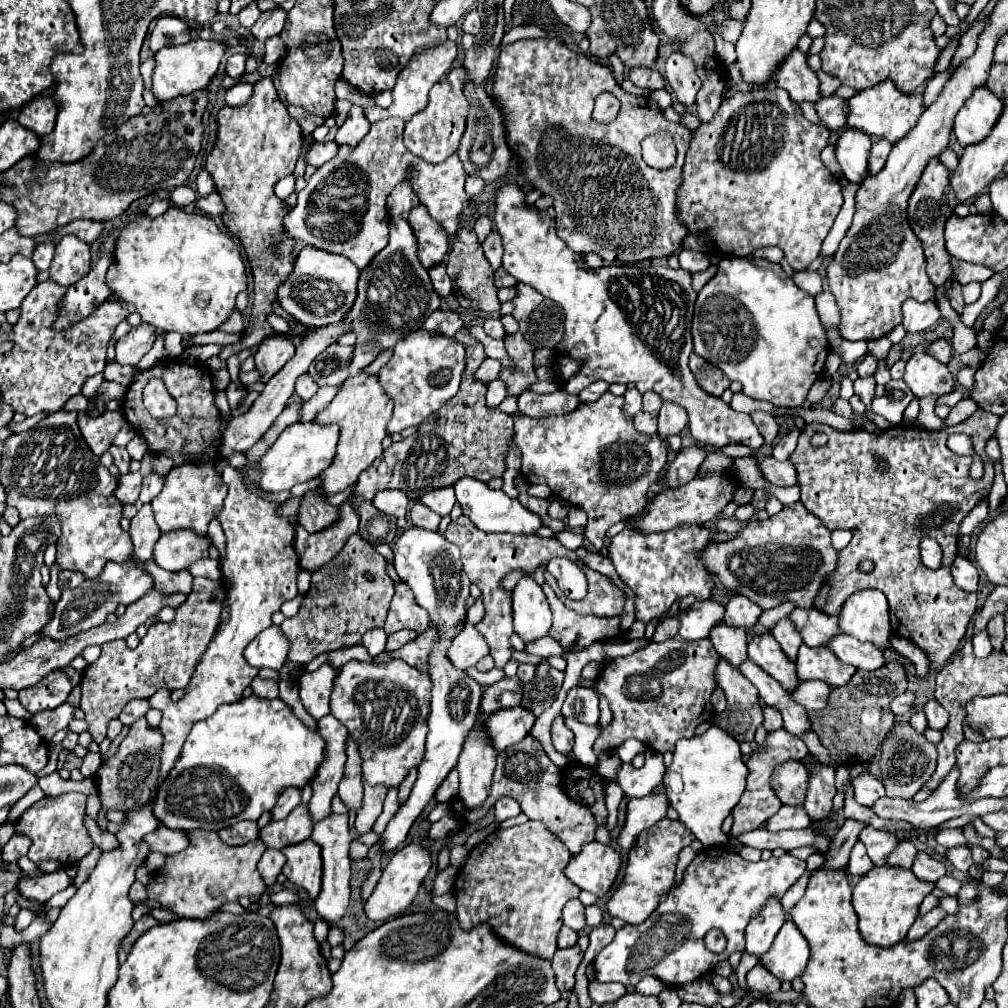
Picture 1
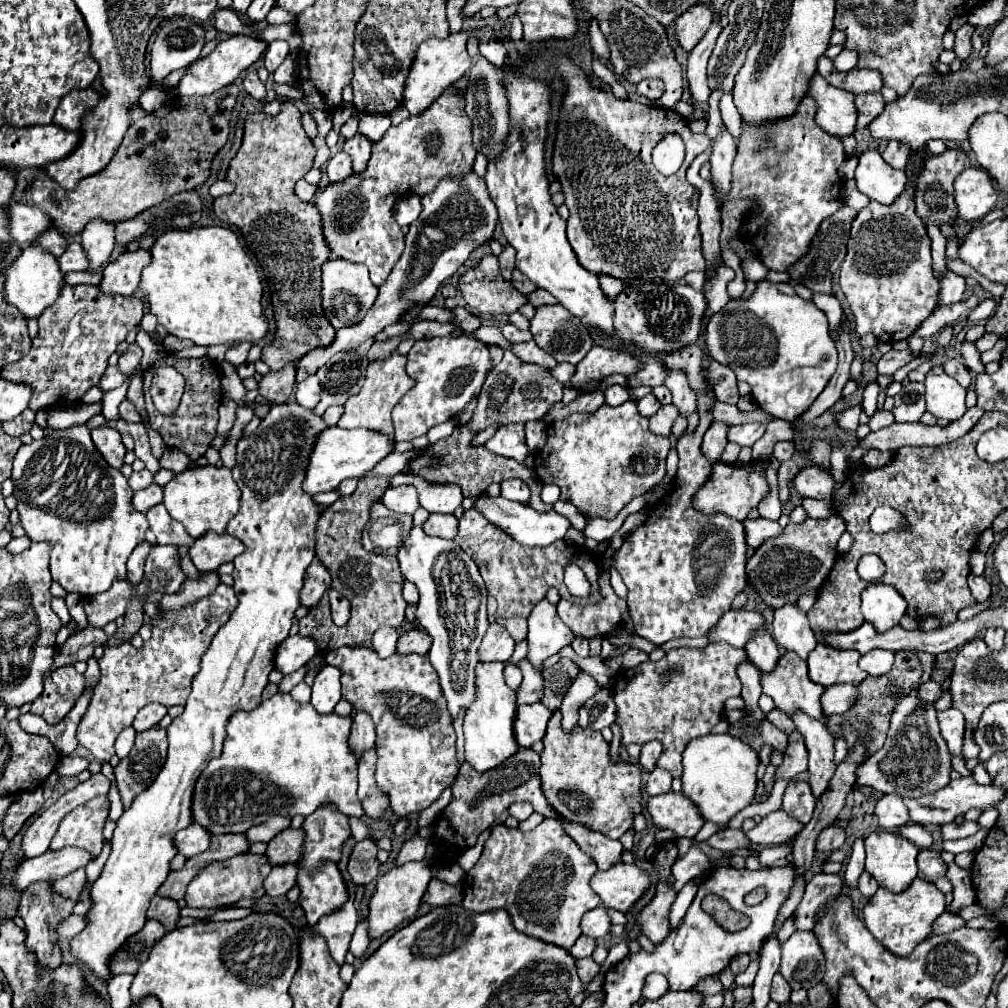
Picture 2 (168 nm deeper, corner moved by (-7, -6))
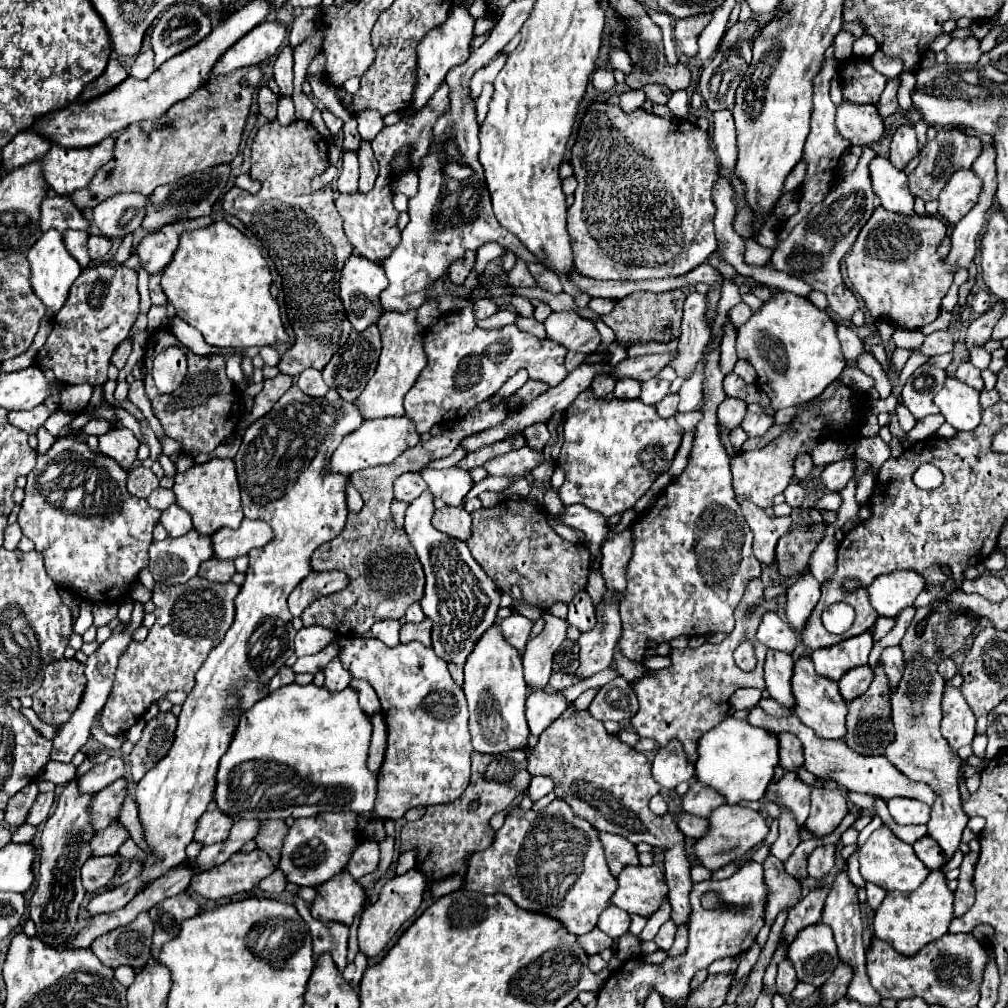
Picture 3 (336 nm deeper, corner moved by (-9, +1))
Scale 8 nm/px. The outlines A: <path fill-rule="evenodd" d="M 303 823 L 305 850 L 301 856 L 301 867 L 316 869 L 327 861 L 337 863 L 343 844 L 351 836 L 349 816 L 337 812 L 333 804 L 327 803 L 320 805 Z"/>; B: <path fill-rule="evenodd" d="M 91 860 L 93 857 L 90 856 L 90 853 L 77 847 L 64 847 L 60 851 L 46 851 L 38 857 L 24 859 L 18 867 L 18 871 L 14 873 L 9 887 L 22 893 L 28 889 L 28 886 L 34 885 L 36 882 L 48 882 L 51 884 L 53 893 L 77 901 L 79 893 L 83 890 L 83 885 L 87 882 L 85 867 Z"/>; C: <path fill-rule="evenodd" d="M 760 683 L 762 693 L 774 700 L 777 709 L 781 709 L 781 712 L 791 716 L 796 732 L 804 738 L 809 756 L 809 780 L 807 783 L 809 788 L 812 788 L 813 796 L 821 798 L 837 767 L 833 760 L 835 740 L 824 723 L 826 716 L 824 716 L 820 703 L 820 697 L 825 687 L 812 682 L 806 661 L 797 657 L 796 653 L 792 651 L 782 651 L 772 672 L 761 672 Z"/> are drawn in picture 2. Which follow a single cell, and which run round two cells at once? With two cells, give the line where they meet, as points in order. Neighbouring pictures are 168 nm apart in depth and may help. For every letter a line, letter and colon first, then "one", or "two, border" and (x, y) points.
A: one
B: two, border (84, 868), (69, 872), (51, 884)
C: two, border (792, 716), (798, 709), (814, 718), (818, 718), (823, 723)

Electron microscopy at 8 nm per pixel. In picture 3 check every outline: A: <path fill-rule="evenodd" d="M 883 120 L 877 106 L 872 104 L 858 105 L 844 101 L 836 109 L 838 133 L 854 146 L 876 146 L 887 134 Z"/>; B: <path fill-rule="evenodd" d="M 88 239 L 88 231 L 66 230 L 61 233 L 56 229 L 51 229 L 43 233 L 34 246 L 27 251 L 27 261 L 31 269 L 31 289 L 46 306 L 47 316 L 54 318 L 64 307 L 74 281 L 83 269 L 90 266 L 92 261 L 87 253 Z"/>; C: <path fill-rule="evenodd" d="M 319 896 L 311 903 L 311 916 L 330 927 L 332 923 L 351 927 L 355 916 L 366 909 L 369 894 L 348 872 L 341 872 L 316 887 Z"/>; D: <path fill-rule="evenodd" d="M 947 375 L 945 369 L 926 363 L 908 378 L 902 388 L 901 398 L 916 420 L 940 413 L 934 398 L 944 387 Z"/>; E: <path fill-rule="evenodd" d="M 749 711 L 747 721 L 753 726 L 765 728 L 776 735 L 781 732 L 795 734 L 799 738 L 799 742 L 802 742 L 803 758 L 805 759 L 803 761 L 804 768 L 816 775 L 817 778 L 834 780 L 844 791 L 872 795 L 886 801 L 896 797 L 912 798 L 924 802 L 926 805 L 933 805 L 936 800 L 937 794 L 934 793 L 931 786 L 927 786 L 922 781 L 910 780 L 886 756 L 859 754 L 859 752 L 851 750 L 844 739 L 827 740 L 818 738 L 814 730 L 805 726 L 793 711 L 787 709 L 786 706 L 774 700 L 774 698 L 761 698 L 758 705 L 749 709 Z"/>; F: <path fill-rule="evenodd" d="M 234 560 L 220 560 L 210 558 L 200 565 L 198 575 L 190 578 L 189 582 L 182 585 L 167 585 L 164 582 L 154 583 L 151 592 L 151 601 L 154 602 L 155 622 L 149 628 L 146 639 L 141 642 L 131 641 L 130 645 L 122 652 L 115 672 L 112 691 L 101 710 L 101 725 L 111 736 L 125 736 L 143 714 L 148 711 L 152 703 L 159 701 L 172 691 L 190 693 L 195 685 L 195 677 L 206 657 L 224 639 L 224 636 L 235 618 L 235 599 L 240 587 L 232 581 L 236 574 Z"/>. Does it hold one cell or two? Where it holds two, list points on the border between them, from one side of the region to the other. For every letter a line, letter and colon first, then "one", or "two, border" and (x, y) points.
A: one
B: two, border (63, 233), (62, 240), (65, 248), (82, 269)
C: one
D: one
E: two, border (757, 706), (766, 713), (776, 717), (793, 713)
F: two, border (197, 575), (210, 581), (231, 581)

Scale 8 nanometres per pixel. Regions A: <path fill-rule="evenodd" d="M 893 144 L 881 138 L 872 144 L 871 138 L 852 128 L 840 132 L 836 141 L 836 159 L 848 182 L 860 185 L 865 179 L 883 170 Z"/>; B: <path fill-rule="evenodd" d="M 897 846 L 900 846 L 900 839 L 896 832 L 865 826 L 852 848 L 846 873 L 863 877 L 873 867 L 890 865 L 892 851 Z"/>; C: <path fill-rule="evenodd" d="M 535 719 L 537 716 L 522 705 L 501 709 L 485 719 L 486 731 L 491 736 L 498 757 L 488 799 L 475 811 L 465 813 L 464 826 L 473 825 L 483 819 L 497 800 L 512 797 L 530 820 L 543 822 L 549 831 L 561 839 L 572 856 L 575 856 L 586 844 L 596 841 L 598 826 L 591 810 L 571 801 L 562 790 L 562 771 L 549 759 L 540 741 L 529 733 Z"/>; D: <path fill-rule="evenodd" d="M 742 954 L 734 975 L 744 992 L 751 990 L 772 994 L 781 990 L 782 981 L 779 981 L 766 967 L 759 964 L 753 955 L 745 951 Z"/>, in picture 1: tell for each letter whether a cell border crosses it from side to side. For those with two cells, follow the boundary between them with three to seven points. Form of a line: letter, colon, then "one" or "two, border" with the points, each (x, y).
A: two, border (872, 144), (868, 161), (870, 175)
B: two, border (857, 840), (864, 846), (866, 855), (874, 866)
C: two, border (529, 734), (513, 744), (498, 752)
D: two, border (758, 964), (746, 975), (746, 983), (749, 990)

